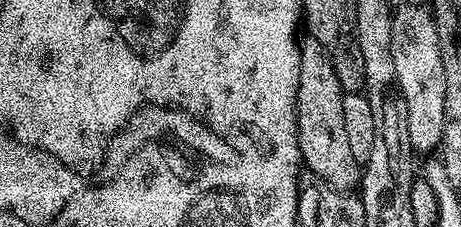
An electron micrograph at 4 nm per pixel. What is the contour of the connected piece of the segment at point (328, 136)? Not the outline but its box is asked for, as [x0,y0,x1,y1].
[297,38,361,192]

